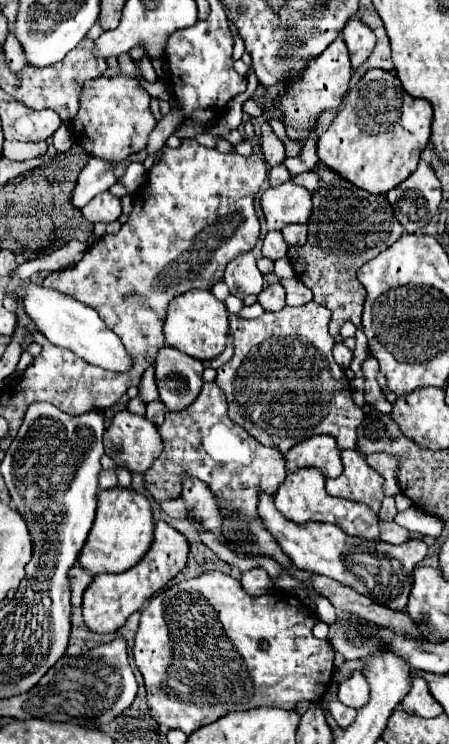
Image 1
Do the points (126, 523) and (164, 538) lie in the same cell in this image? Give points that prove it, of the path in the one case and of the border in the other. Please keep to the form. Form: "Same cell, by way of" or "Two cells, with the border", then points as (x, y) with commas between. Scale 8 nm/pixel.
Two cells, with the border (94, 578), (103, 573), (124, 573), (133, 565), (136, 565), (151, 548), (156, 523)

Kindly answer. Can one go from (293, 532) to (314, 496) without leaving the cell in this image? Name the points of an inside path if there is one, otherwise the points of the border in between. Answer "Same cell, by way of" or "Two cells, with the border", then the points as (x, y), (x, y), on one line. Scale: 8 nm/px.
Two cells, with the border (273, 496), (275, 507), (287, 519), (295, 523), (301, 524), (307, 521), (332, 523), (350, 536), (360, 537), (369, 541), (380, 541), (381, 539)

